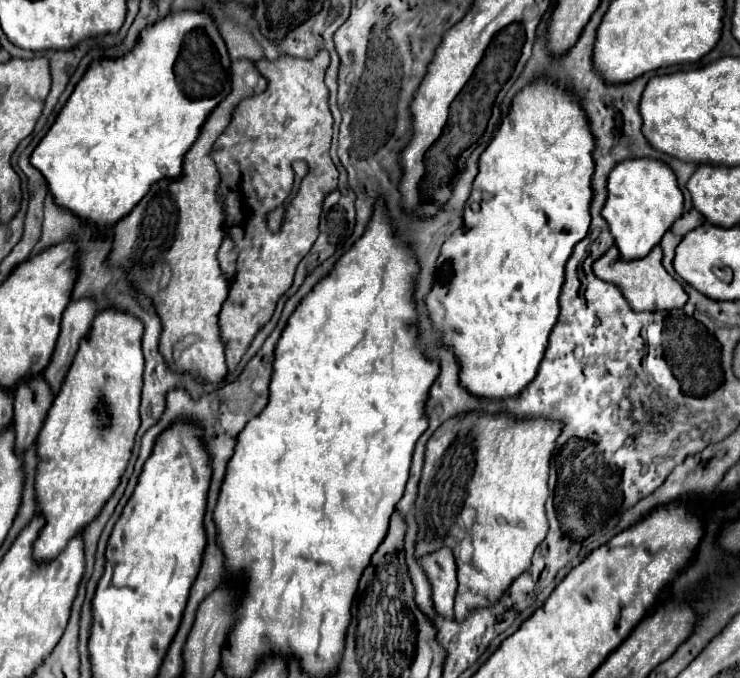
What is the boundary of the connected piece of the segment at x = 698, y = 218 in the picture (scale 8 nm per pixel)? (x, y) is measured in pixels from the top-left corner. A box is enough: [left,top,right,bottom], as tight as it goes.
[670,210,704,236]

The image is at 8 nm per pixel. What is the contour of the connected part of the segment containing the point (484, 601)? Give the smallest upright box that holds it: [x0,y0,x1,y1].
[414,414,560,622]

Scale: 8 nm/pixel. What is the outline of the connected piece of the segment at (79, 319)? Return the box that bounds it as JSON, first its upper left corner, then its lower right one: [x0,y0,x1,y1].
[44,300,96,394]

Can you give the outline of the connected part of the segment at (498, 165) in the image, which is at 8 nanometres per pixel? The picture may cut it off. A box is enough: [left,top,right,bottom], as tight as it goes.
[426,80,594,400]

